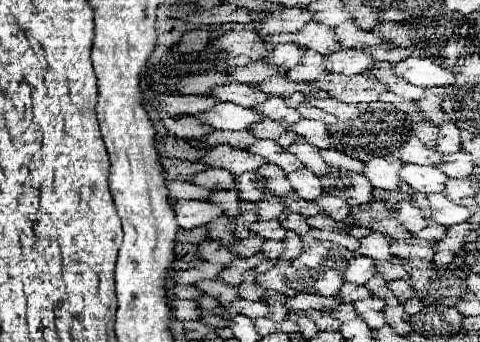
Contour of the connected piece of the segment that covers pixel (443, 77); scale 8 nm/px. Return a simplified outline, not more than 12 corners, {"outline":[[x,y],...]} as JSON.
{"outline":[[408,57],[394,71],[420,87],[454,85],[436,57]]}

